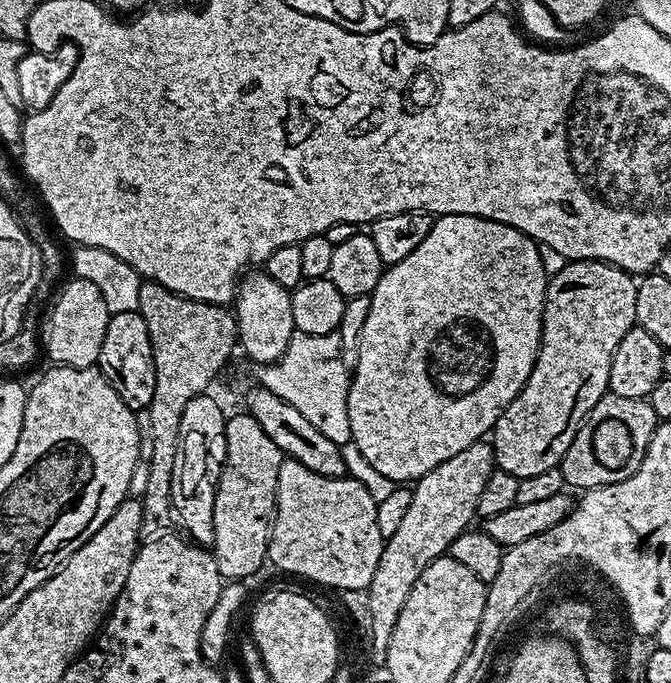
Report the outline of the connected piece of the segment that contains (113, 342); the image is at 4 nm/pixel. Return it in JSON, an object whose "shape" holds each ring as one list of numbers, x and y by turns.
{"shape":[[138,311,114,312,109,315,98,367,128,408,148,409,154,396,154,355,151,354,150,333]]}

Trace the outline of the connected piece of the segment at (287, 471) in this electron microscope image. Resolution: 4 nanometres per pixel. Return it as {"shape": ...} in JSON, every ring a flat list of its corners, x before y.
{"shape":[[285,458,278,466,276,514,272,517,272,536,268,540,268,560,276,568,292,576,305,576,316,584,325,584,336,590,367,589,378,558,382,558,385,536,378,530,376,500,370,498,366,486,351,478,326,478,306,470,302,462]]}

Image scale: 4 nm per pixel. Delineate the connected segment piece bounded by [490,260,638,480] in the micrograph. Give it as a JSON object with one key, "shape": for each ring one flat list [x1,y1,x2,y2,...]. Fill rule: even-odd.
{"shape":[[573,260,563,265,565,268,549,279,544,292,544,324,540,328,540,348,536,361,530,370,522,390,502,410,498,422,491,430,490,443,496,459,496,468,514,474,520,480,542,474,557,467,560,459,570,450,574,434,578,434,580,424,588,411,608,392,610,382,610,362,618,342,636,324,637,281,633,273,623,272,618,266,601,260]]}

